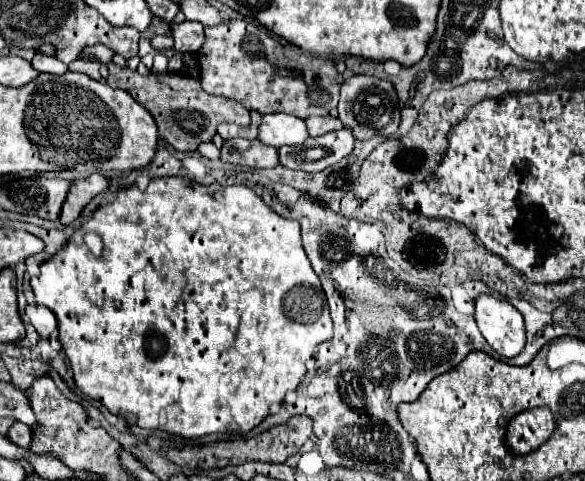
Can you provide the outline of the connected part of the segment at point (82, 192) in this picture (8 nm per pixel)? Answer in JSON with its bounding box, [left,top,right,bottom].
[60,173,108,225]

